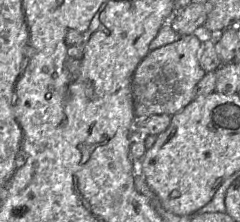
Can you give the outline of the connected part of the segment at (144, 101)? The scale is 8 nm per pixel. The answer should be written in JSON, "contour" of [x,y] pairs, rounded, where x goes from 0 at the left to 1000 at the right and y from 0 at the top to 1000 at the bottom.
{"contour":[[[842,153],[750,167],[713,198],[625,230],[583,279],[550,351],[567,541],[658,514],[721,523],[813,441],[817,387],[854,338],[829,288],[838,162]]]}

